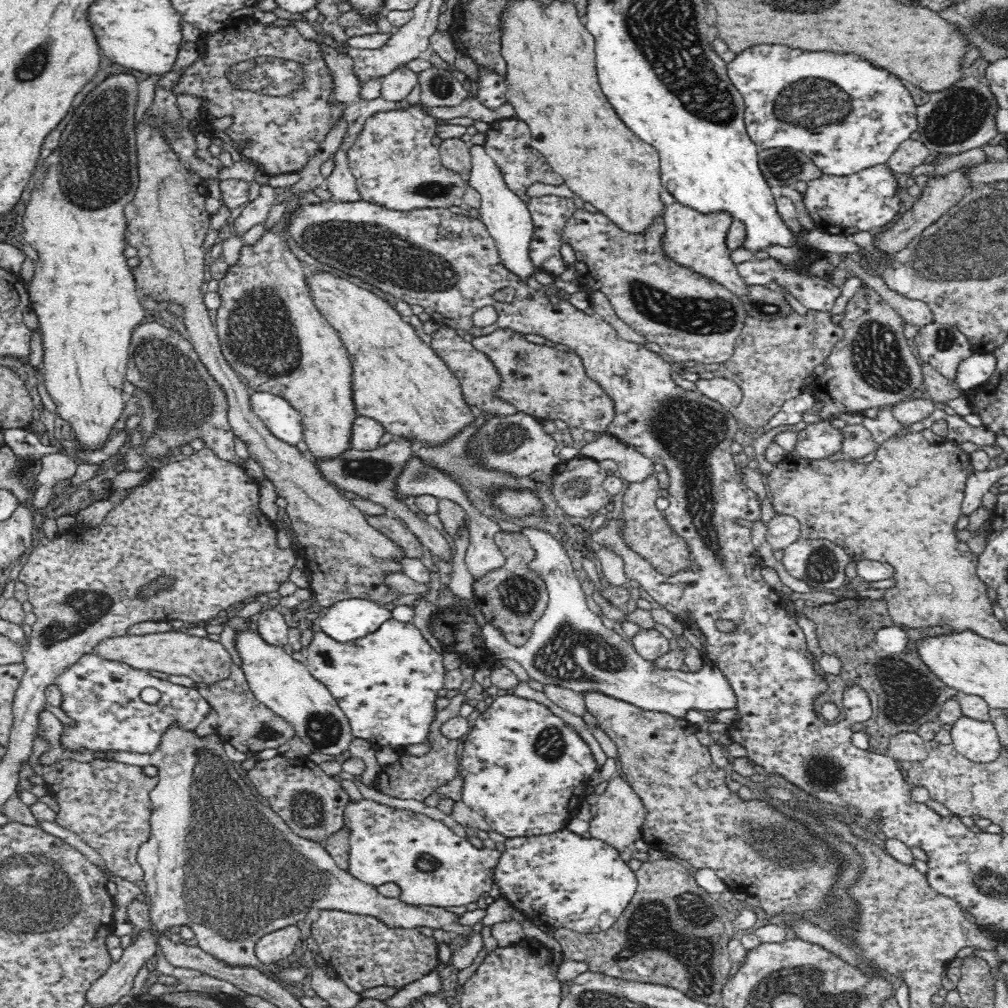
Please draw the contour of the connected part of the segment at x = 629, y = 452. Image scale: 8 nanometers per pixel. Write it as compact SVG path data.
M604 432L601 437L590 443L579 445L578 449L580 456L592 458L594 461L613 460L617 475L629 483L642 482L648 475L656 473L653 460L608 432Z

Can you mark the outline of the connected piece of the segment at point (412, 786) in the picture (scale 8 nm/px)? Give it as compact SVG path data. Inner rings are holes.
M460 694L450 699L450 704L444 710L436 712L434 722L430 726L428 738L425 740L425 742L429 742L432 745L432 748L426 752L426 755L402 756L398 758L398 761L382 768L375 780L375 789L378 792L394 796L394 798L402 798L402 800L414 798L414 800L424 802L425 798L428 798L430 794L434 794L436 788L444 786L444 784L448 784L450 780L456 778L459 774L457 769L459 766L458 752L456 752L458 741L442 739L439 729L450 718L460 716L460 709L464 702L466 702L466 694Z

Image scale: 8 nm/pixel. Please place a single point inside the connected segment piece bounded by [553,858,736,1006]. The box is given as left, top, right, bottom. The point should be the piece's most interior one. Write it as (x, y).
(674, 933)

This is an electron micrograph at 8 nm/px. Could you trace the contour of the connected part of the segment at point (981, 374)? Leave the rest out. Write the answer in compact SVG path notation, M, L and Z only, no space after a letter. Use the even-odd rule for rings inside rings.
M992 352L987 354L976 353L965 358L957 366L957 373L953 384L963 392L972 390L988 382L992 378L997 366L996 357Z

